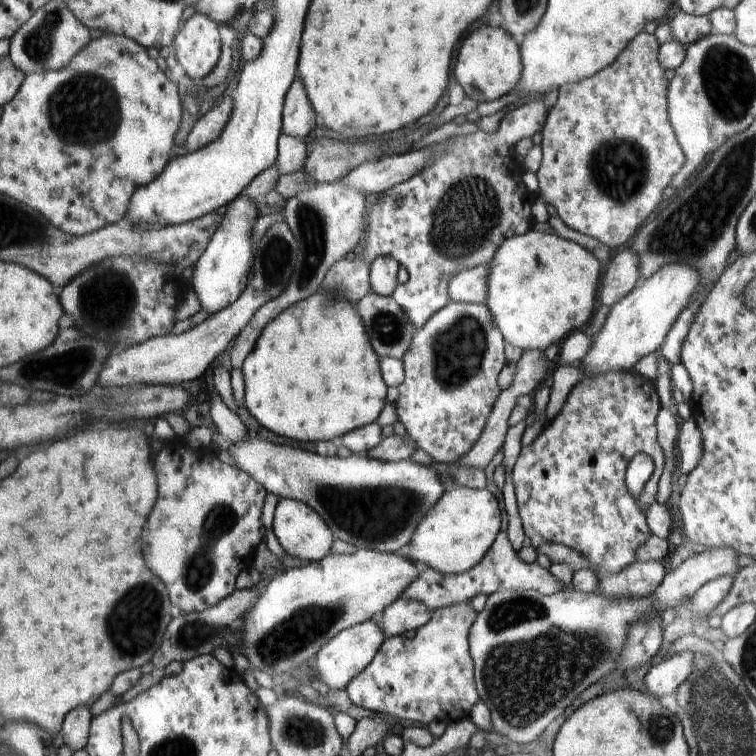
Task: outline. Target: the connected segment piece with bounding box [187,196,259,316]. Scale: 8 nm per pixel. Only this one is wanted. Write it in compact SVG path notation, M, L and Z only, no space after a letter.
M238 196L226 206L226 213L223 216L222 224L218 224L214 236L210 238L198 262L194 264L192 278L187 283L188 288L196 292L202 304L200 310L205 311L208 316L234 304L248 286L251 277L252 254L254 254L252 234L254 224L259 218L256 203L246 196Z

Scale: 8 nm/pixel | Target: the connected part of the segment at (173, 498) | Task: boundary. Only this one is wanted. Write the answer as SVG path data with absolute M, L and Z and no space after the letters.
M167 442L163 448L160 449L158 454L156 454L154 472L156 472L158 484L158 498L156 498L156 504L154 504L154 508L152 508L152 512L150 512L148 520L146 520L146 526L144 526L144 530L142 530L142 556L144 556L144 562L146 562L146 566L165 584L171 604L178 606L182 613L194 611L204 612L204 610L209 609L211 606L216 606L218 602L224 600L224 598L234 592L239 573L243 567L251 564L254 548L257 547L264 538L261 514L268 492L262 484L258 484L254 478L250 478L244 470L221 462L216 456L212 456L212 454L208 454L208 452L202 454L202 452L198 452L198 450L192 450L192 448L186 448L186 446L182 446L182 444L174 444L174 442Z

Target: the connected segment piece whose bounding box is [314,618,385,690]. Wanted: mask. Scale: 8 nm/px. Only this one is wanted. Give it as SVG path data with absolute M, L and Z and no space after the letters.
M373 618L336 634L315 654L314 671L318 679L322 680L324 684L328 684L330 688L334 688L334 690L346 688L348 683L357 674L360 674L376 656L380 645L385 640L384 632L381 632L381 630L382 628Z

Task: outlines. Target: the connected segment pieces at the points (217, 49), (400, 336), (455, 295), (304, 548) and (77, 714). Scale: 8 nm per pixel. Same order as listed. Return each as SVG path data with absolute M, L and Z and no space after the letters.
M195 12L184 25L177 30L174 38L173 52L178 60L178 70L190 78L202 79L216 66L221 54L220 34L218 25L205 14Z
M372 290L355 303L355 306L360 318L362 318L366 336L368 336L370 344L372 344L372 348L379 358L388 357L402 360L410 348L416 330L414 324L408 320L406 312L402 310L402 306L392 298L392 295L380 296Z
M490 264L458 271L448 283L449 298L454 302L487 304Z
M279 498L273 518L273 532L285 552L294 558L316 562L332 552L334 536L331 529L326 526L326 522L320 518L317 512L305 502L290 498Z
M84 706L74 708L66 714L62 724L62 738L63 743L76 752L77 750L84 749L87 746L89 738L89 726L92 722L92 714L90 710Z

